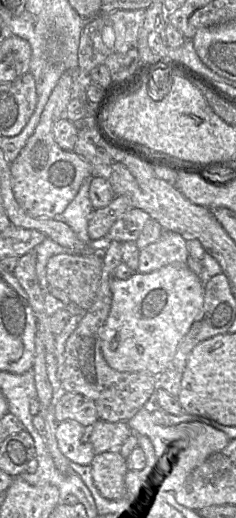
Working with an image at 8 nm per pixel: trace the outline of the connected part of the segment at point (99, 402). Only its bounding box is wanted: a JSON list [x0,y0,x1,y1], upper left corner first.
[60,241,158,422]

